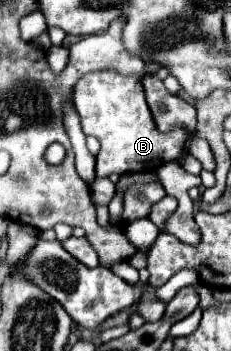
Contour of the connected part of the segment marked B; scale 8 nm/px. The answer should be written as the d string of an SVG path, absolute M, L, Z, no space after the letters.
M104 70L104 72L94 72L86 74L74 90L74 108L80 114L82 122L82 132L86 136L94 136L100 140L100 152L96 156L96 176L110 176L112 172L116 174L128 174L128 172L156 172L162 164L176 160L178 156L184 154L186 146L190 144L192 136L182 134L182 130L172 130L162 134L152 118L152 112L146 104L142 82L136 76L122 76L114 70Z

